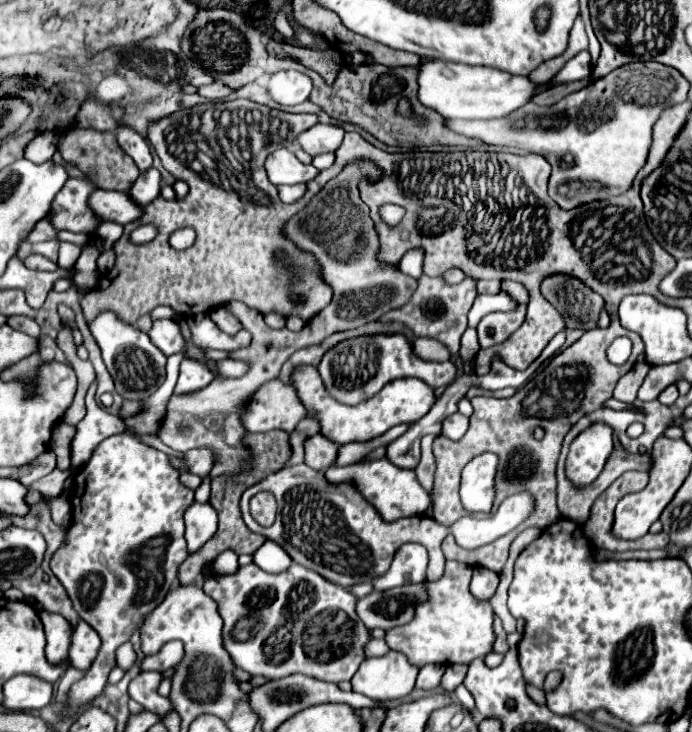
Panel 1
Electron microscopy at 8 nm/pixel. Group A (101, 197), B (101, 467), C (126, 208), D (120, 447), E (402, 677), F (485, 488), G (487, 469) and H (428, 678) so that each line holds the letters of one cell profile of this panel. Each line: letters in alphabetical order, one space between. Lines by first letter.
A C
B D
E
F G
H

